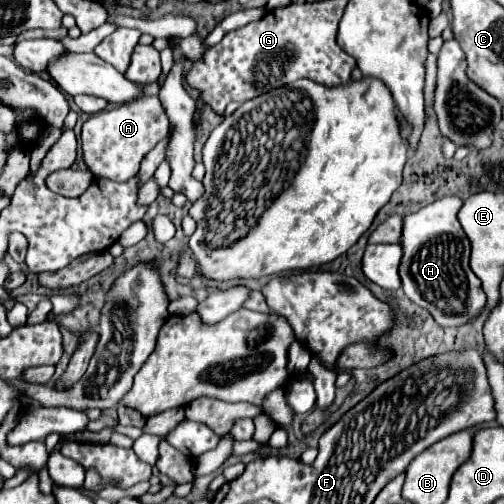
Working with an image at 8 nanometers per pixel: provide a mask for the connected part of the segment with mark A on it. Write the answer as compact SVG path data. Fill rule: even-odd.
M140 97L140 101L132 101L132 105L100 111L92 115L82 127L84 163L98 177L126 181L128 177L138 173L144 155L164 139L168 125L168 115L158 97Z

